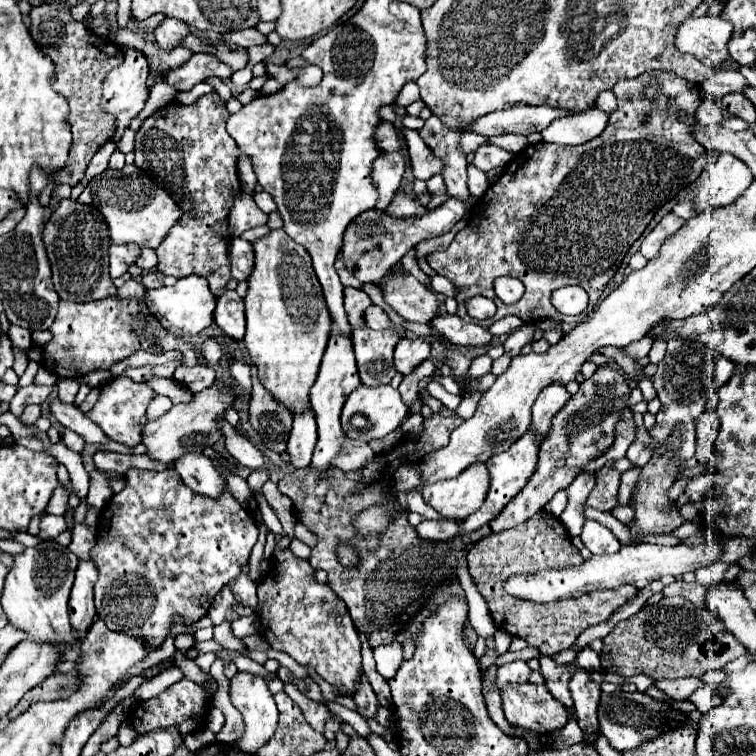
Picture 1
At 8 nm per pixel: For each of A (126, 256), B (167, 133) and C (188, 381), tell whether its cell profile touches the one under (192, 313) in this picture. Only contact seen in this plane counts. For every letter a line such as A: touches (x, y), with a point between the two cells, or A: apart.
A: apart
B: touches (204, 278)
C: apart

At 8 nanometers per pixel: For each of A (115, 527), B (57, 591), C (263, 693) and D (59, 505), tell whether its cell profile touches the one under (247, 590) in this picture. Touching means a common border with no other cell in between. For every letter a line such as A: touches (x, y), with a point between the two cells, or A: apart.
A: touches (239, 574)
B: apart
C: apart
D: apart

